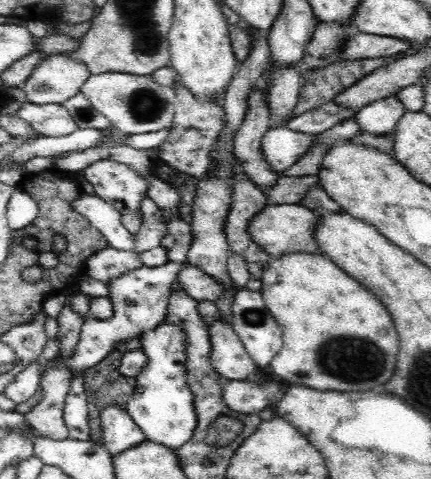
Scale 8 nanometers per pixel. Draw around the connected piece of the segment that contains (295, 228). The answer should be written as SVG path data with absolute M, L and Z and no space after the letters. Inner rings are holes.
M268 205L262 212L251 218L247 231L253 242L257 243L257 247L273 257L295 252L320 254L319 245L315 241L317 220L319 220L319 213L302 205Z

